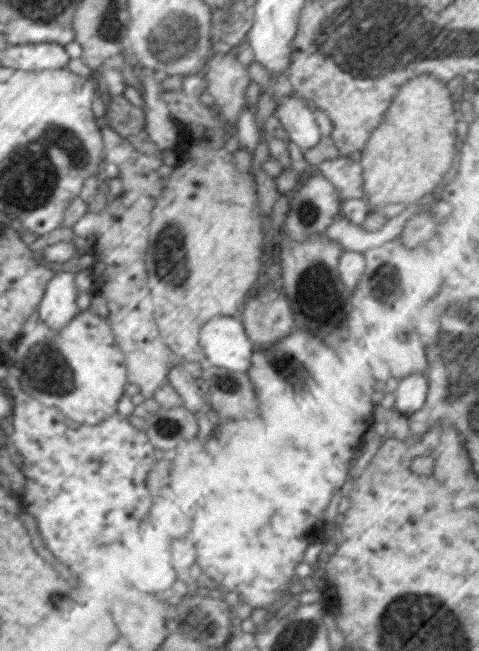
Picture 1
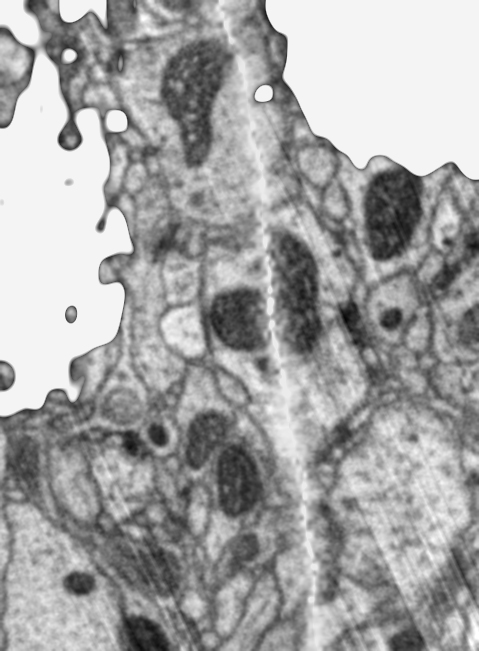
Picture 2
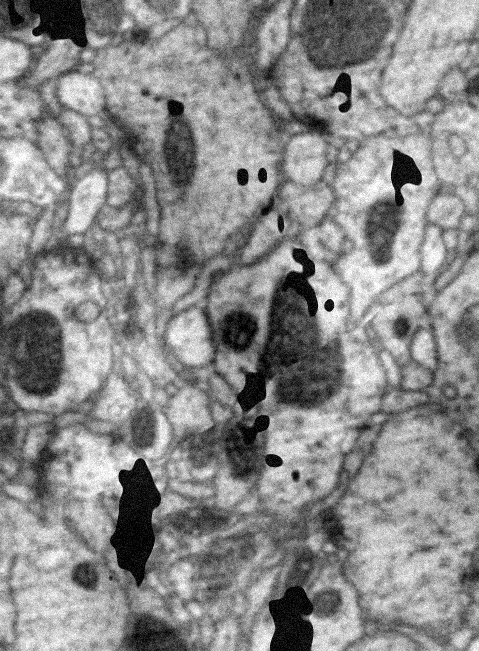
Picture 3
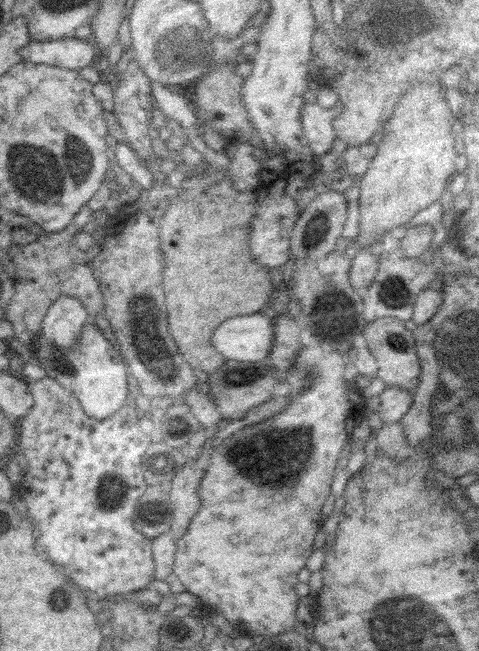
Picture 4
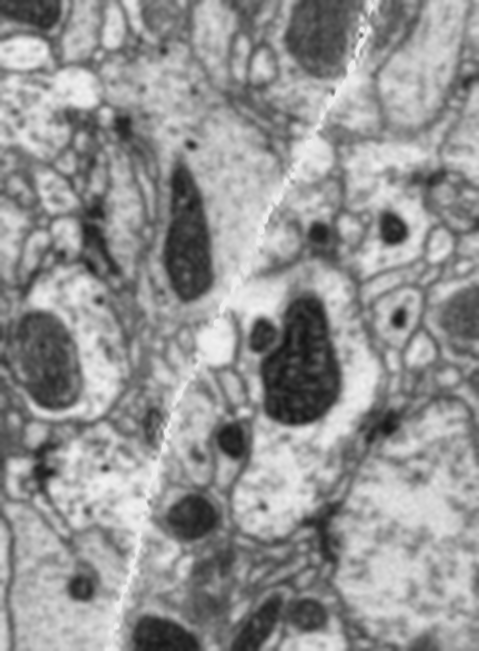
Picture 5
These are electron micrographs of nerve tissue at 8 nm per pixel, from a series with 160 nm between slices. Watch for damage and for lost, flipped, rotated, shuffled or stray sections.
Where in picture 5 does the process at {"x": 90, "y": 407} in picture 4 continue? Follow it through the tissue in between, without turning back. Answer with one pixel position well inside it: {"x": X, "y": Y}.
{"x": 71, "y": 356}

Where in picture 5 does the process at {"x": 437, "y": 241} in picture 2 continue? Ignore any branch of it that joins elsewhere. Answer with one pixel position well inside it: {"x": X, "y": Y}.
{"x": 441, "y": 243}

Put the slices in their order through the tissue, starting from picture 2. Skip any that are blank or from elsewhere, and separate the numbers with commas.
2, 3, 5, 1, 4

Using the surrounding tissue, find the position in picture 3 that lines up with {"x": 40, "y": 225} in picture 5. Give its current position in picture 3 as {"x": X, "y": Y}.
{"x": 39, "y": 238}

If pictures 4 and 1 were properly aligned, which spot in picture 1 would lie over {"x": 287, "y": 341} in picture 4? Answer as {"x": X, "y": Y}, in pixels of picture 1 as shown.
{"x": 278, "y": 353}

